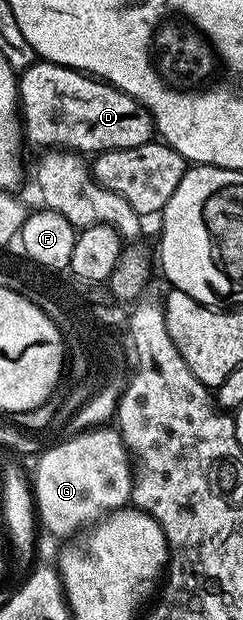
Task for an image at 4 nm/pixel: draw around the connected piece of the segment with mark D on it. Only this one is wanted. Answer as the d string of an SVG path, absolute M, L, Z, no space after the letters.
M36 59L28 69L18 74L19 79L19 113L21 114L21 133L31 145L36 145L39 151L48 149L69 149L84 155L98 155L110 149L125 147L141 147L146 141L156 136L155 123L147 110L138 105L125 91L70 69L52 61Z

